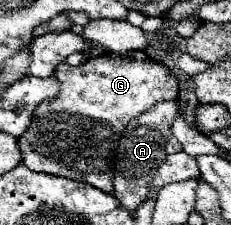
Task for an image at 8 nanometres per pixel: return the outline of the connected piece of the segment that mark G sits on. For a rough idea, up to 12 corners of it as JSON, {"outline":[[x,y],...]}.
{"outline":[[146,52],[62,64],[18,138],[34,172],[108,194],[126,124],[178,100]]}

